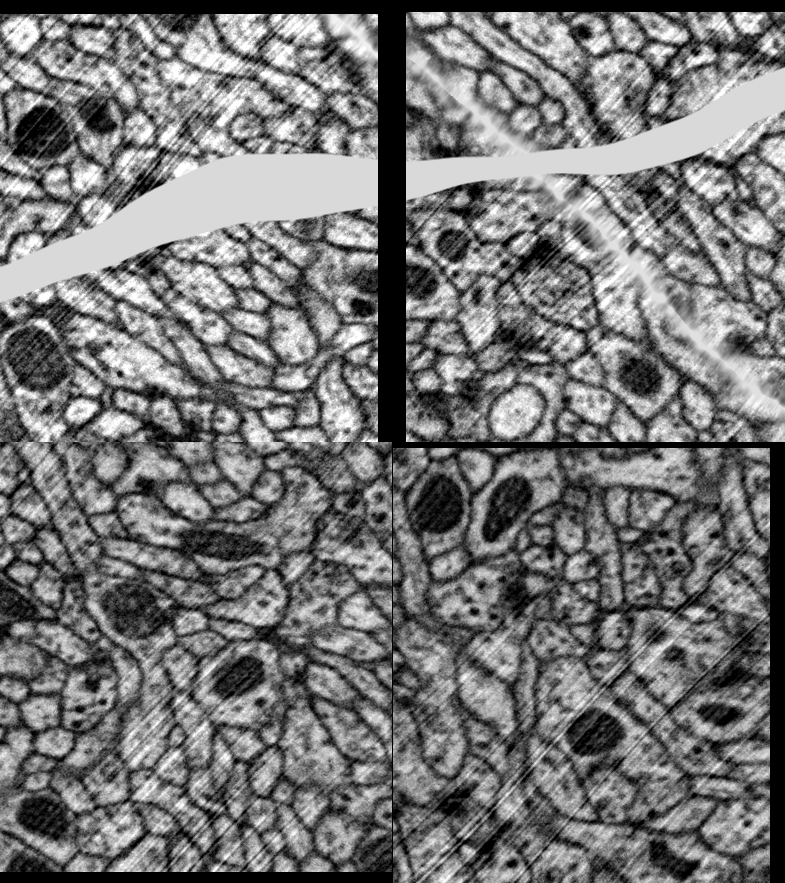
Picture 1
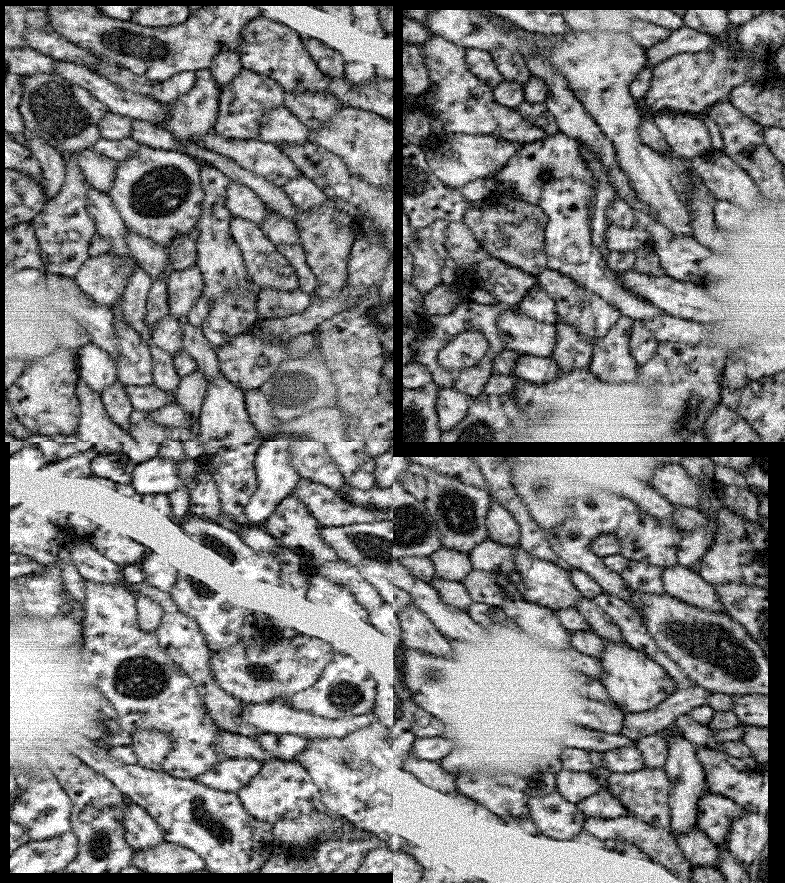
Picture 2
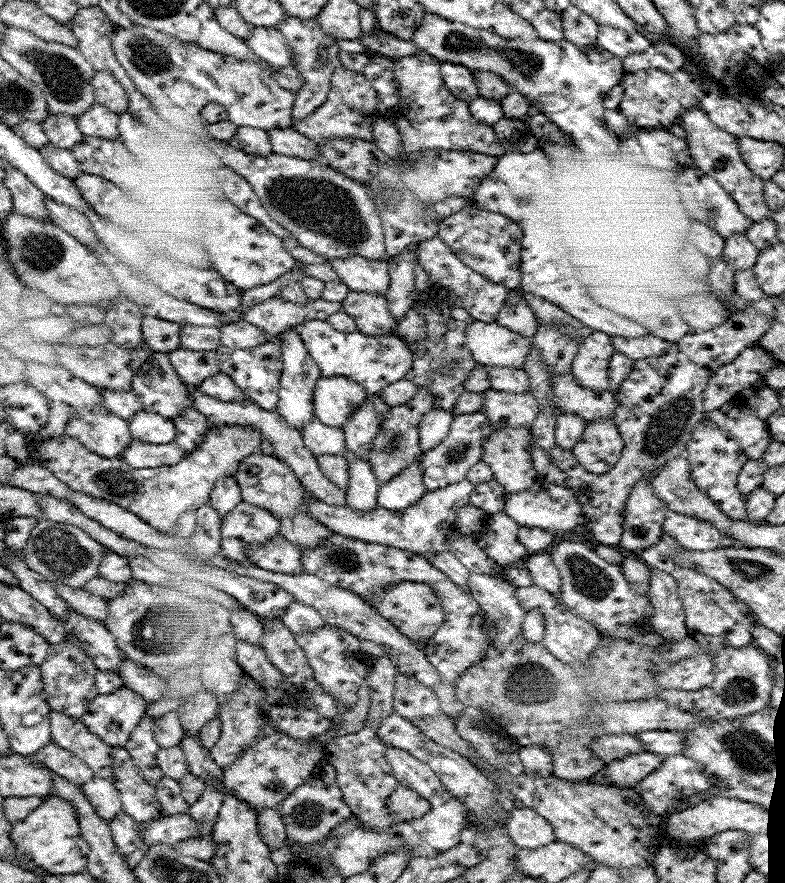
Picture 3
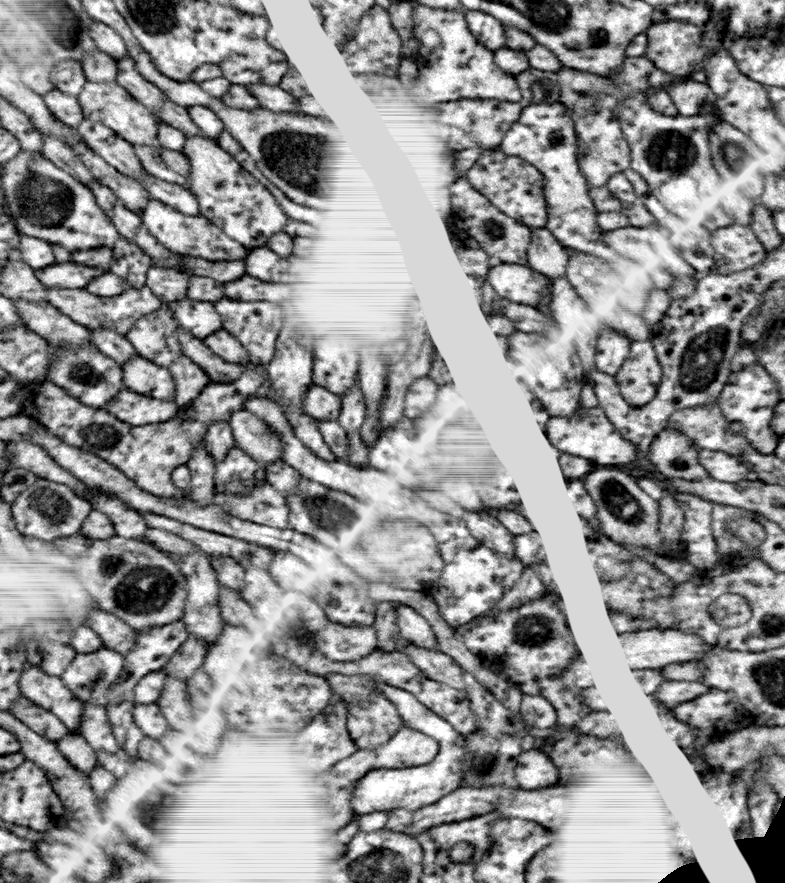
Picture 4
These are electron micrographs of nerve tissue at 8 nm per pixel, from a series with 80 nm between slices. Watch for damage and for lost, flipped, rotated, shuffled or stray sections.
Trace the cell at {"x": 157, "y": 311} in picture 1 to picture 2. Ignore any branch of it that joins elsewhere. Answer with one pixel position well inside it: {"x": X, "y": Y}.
{"x": 454, "y": 624}

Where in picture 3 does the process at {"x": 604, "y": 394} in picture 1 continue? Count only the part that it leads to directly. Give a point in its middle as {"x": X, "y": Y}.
{"x": 492, "y": 345}

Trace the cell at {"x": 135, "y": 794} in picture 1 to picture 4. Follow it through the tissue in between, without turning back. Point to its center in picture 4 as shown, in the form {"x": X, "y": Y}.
{"x": 50, "y": 692}

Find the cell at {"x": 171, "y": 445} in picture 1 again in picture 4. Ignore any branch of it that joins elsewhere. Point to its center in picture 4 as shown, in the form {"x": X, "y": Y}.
{"x": 120, "y": 313}

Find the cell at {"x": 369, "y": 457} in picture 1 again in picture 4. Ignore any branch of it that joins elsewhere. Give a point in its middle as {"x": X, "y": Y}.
{"x": 320, "y": 405}

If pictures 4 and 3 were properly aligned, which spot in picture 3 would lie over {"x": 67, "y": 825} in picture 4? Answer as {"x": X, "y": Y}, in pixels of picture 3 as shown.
{"x": 88, "y": 862}

